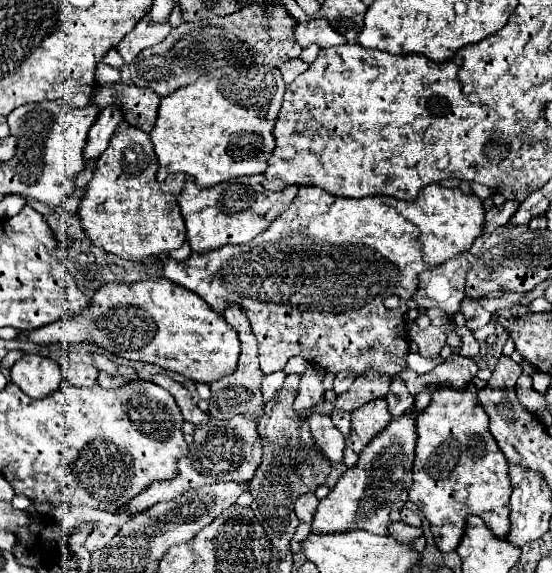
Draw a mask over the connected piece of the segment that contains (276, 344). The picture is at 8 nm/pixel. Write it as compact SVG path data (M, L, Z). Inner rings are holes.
M430 184L426 188L420 190L418 198L414 202L402 202L402 200L394 200L390 196L370 196L370 198L338 198L332 194L326 194L324 190L316 188L316 186L300 186L294 204L290 204L290 208L278 216L276 222L272 222L272 226L258 234L254 240L250 240L248 244L242 246L222 246L218 250L206 252L206 254L192 254L186 262L176 262L172 258L166 258L166 266L162 270L162 276L196 292L200 298L204 298L214 312L222 314L226 310L226 306L230 304L240 304L242 310L246 312L252 332L258 338L258 360L260 360L260 370L262 374L272 374L278 372L286 366L286 362L292 356L302 356L304 360L308 360L310 364L322 366L326 372L330 374L338 374L338 372L354 372L356 378L362 372L368 372L372 368L380 368L380 364L388 364L394 366L394 376L398 374L398 370L406 368L406 356L410 352L410 340L406 338L406 324L404 324L404 314L406 314L406 302L414 296L416 288L418 288L418 274L424 270L430 270L434 266L440 266L446 258L454 258L460 256L462 252L466 252L474 240L482 234L482 226L484 226L484 208L482 202L472 194L466 196L462 194L460 188L452 190L452 188L444 188L440 184ZM386 296L398 296L400 298L400 306L390 310L386 306L380 306L380 300Z

